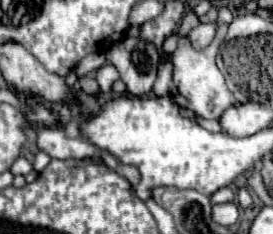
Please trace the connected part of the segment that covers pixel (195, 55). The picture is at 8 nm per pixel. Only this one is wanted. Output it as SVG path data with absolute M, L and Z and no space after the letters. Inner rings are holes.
M220 26L220 28L218 28L218 34L216 34L216 38L214 38L214 42L212 42L208 48L204 48L204 50L194 50L192 44L190 44L186 38L182 38L182 40L178 42L176 52L172 54L174 86L178 94L187 100L186 108L192 110L192 112L196 112L198 116L210 118L210 120L216 120L226 108L230 108L230 106L236 104L236 98L234 98L232 92L226 88L224 76L222 76L222 72L220 72L218 66L216 66L216 54L218 54L218 48L220 48L224 36L226 36L226 26Z

